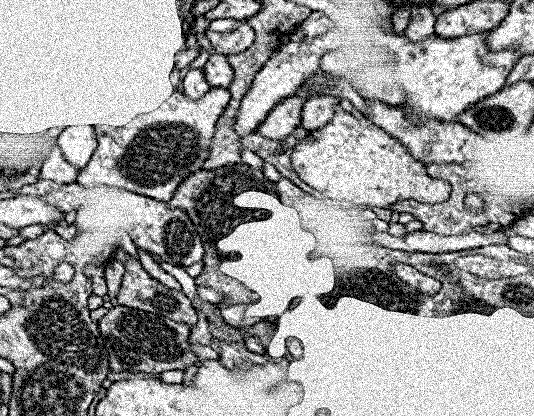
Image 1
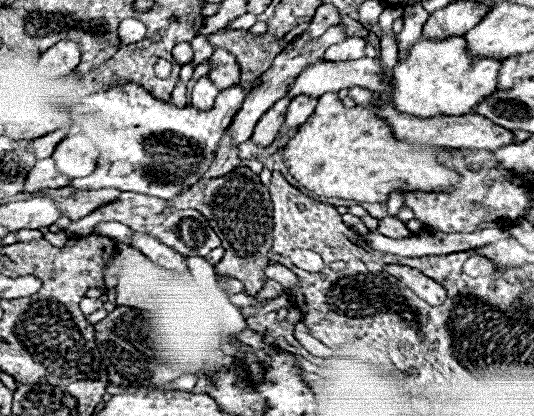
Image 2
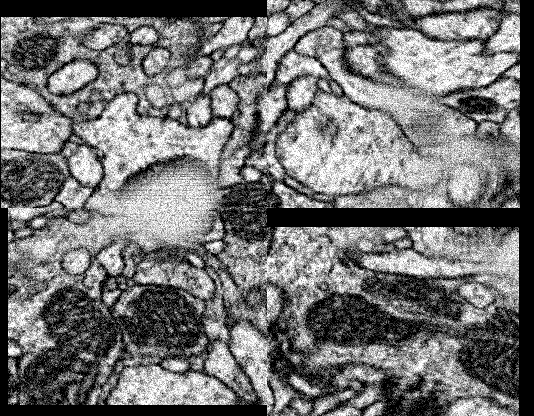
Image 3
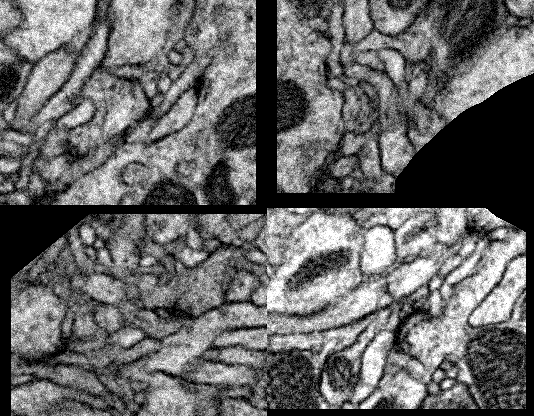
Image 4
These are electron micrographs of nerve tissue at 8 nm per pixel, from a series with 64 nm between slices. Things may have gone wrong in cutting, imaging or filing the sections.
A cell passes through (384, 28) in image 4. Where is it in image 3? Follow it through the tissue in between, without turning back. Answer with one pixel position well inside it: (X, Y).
(171, 272)

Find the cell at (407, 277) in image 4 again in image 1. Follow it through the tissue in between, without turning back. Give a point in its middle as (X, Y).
(17, 213)

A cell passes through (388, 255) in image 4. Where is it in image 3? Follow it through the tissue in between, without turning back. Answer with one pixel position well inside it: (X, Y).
(85, 167)

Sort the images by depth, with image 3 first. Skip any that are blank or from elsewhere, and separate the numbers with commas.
3, 1, 2, 4

